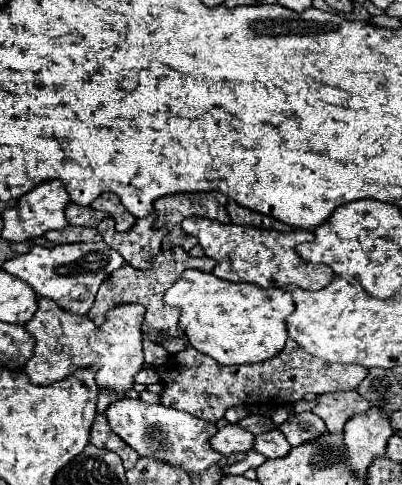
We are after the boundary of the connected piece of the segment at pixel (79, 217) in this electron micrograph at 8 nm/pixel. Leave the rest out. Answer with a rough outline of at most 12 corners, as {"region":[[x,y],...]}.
{"region":[[74,202],[66,208],[66,218],[76,226],[96,228],[106,212],[82,208]]}

